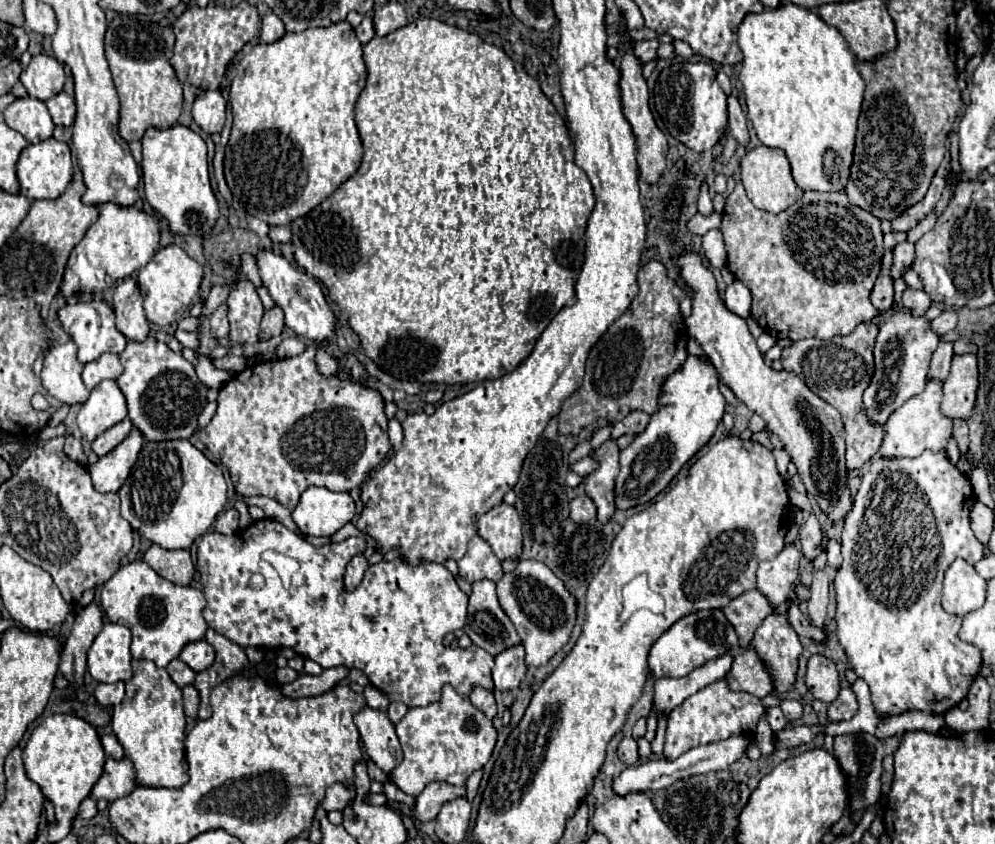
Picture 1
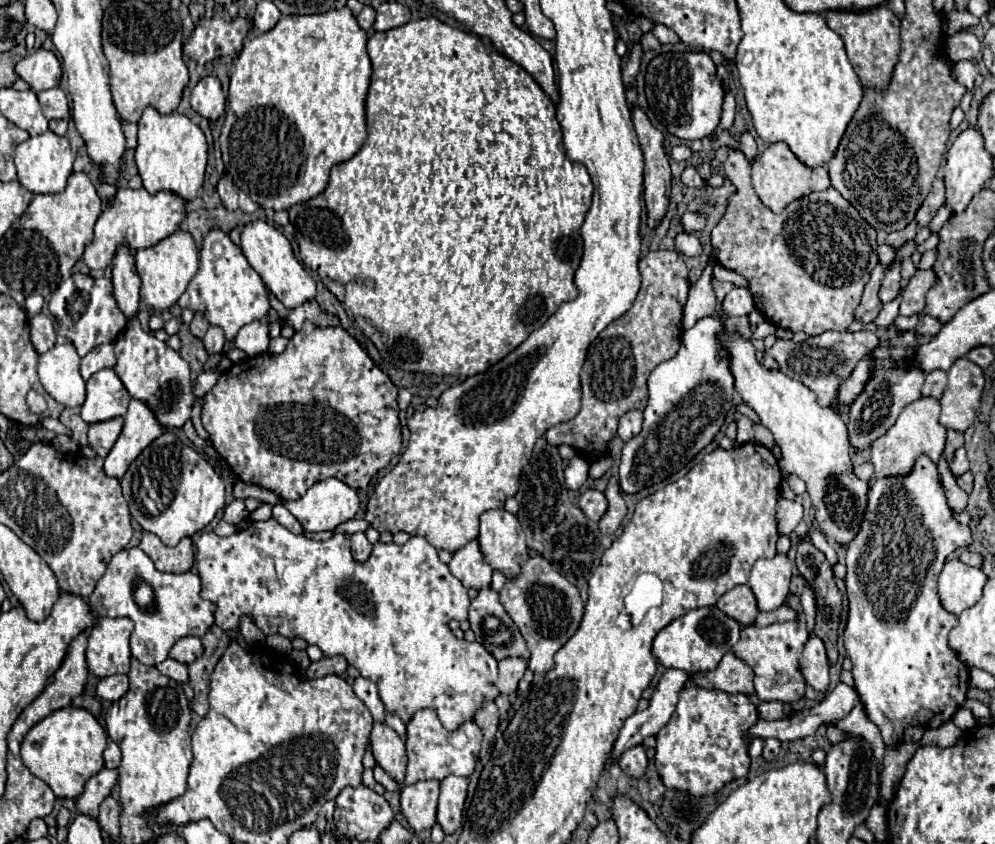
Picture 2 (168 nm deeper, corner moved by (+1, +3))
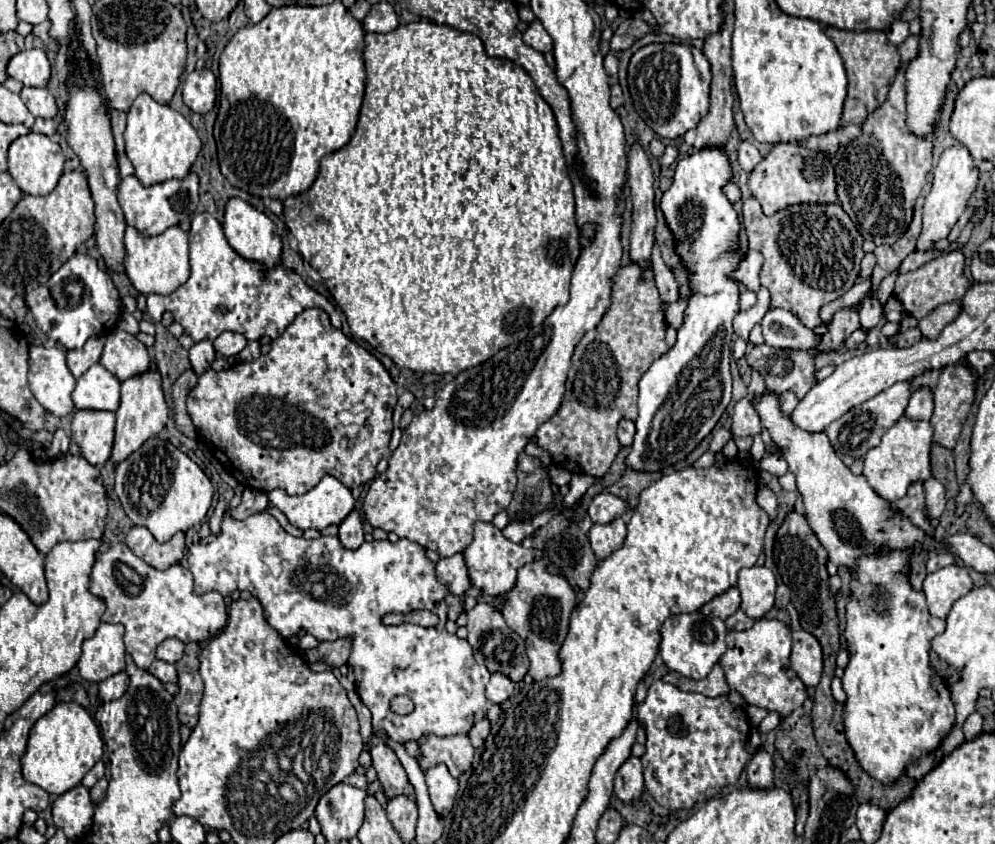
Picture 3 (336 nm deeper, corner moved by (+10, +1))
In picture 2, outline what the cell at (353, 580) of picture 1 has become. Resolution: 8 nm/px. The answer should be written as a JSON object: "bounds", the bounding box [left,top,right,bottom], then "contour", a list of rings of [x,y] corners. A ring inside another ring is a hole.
{"bounds":[351,532,373,562],"contour":[[[357,532],[351,536],[351,554],[353,554],[353,560],[355,562],[365,562],[369,556],[371,556],[371,550],[373,550],[373,544],[365,538],[363,532]]]}

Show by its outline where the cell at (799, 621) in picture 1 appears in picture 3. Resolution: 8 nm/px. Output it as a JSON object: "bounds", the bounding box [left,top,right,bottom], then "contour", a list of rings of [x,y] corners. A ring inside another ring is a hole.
{"bounds":[724,610,754,630],"contour":[[[736,610],[732,616],[728,616],[724,620],[724,624],[726,624],[728,630],[748,630],[748,628],[754,626],[754,620],[748,618],[742,610]]]}

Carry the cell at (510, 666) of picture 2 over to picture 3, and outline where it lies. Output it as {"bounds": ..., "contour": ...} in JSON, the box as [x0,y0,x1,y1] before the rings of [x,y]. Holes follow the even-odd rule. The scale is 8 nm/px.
{"bounds":[486,674,514,704],"contour":[[[492,674],[488,686],[486,686],[486,698],[492,704],[506,702],[514,692],[514,682],[510,678],[504,678],[504,674]]]}

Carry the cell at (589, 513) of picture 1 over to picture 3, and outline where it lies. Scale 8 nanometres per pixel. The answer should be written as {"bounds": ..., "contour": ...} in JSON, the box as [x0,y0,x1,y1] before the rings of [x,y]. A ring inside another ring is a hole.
{"bounds":[588,492,628,524],"contour":[[[600,492],[594,496],[588,508],[588,516],[592,518],[594,524],[610,524],[616,518],[620,518],[628,510],[628,502],[610,494],[610,492]]]}

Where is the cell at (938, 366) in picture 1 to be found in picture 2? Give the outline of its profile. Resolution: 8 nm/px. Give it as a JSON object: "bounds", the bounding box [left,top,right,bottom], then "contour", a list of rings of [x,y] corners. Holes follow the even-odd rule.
{"bounds":[923,370,947,398],"contour":[[[931,370],[931,372],[927,372],[927,376],[925,376],[923,394],[925,394],[925,396],[939,398],[941,392],[945,390],[945,384],[947,384],[947,372],[943,372],[943,370]]]}

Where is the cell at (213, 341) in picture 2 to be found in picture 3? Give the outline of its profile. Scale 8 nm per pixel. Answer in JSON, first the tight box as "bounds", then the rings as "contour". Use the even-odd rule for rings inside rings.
{"bounds":[190,340,214,376],"contour":[[[204,340],[204,342],[196,342],[192,348],[190,348],[190,364],[192,364],[192,370],[202,376],[206,370],[210,370],[212,362],[214,362],[214,346],[212,342]]]}

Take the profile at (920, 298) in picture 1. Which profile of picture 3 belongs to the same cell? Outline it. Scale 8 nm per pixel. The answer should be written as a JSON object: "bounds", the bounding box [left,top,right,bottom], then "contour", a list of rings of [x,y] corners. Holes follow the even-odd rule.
{"bounds":[894,250,970,320],"contour":[[[954,250],[954,252],[948,252],[948,254],[940,256],[940,258],[934,258],[932,262],[920,266],[918,270],[900,274],[896,278],[894,296],[902,302],[902,306],[906,308],[906,312],[910,316],[920,320],[940,304],[962,302],[962,296],[966,294],[968,288],[970,288],[970,280],[964,276],[964,252]]]}

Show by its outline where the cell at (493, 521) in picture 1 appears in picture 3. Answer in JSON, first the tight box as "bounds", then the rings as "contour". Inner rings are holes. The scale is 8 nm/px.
{"bounds":[464,522,542,596],"contour":[[[476,522],[474,524],[474,540],[464,550],[468,578],[470,578],[472,586],[480,590],[482,596],[500,596],[500,594],[510,592],[512,586],[516,584],[516,572],[518,572],[518,568],[522,568],[524,564],[530,564],[534,560],[540,560],[540,558],[542,558],[542,550],[524,548],[520,544],[510,542],[490,522]]]}

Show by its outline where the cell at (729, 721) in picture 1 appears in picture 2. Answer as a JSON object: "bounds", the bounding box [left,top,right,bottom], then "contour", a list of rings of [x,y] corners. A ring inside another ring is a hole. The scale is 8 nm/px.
{"bounds":[655,684,757,796],"contour":[[[687,684],[679,692],[679,702],[669,724],[657,734],[655,766],[663,784],[695,796],[707,796],[721,790],[727,782],[747,776],[751,760],[743,732],[757,720],[757,706],[745,694],[727,694]]]}

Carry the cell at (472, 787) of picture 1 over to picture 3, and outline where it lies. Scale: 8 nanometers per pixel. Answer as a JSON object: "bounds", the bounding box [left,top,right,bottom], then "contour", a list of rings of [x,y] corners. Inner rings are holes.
{"bounds":[468,718,490,749],"contour":[[[488,718],[476,722],[476,724],[472,726],[472,730],[468,732],[468,738],[470,738],[472,746],[476,749],[484,747],[488,732],[490,732],[490,722],[488,722]]]}

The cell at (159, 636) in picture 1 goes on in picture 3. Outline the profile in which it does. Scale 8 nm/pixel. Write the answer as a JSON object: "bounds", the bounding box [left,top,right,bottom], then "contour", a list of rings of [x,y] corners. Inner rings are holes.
{"bounds":[90,544,228,670],"contour":[[[114,544],[98,556],[92,570],[90,592],[106,600],[106,612],[102,614],[102,622],[118,622],[126,628],[124,636],[126,652],[142,670],[148,670],[148,666],[154,662],[156,646],[162,640],[178,638],[184,644],[188,642],[202,644],[216,636],[228,622],[226,602],[222,594],[218,592],[196,594],[192,572],[188,568],[184,568],[182,564],[174,564],[168,570],[156,570],[142,558],[132,554],[126,544]],[[120,564],[132,568],[142,578],[138,594],[130,594],[120,586],[116,576],[116,568]]]}

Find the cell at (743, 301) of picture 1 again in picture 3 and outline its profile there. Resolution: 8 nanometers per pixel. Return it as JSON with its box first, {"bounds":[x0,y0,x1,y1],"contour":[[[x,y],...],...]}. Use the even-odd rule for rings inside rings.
{"bounds":[626,146,744,472],"contour":[[[714,146],[702,148],[678,160],[674,182],[660,198],[666,226],[674,236],[676,254],[688,270],[692,294],[676,344],[640,380],[640,414],[632,452],[626,460],[634,470],[654,472],[686,458],[712,432],[730,402],[732,320],[738,314],[740,298],[732,272],[744,260],[744,252],[738,248],[738,214],[724,196],[724,186],[730,178],[728,152]]]}

